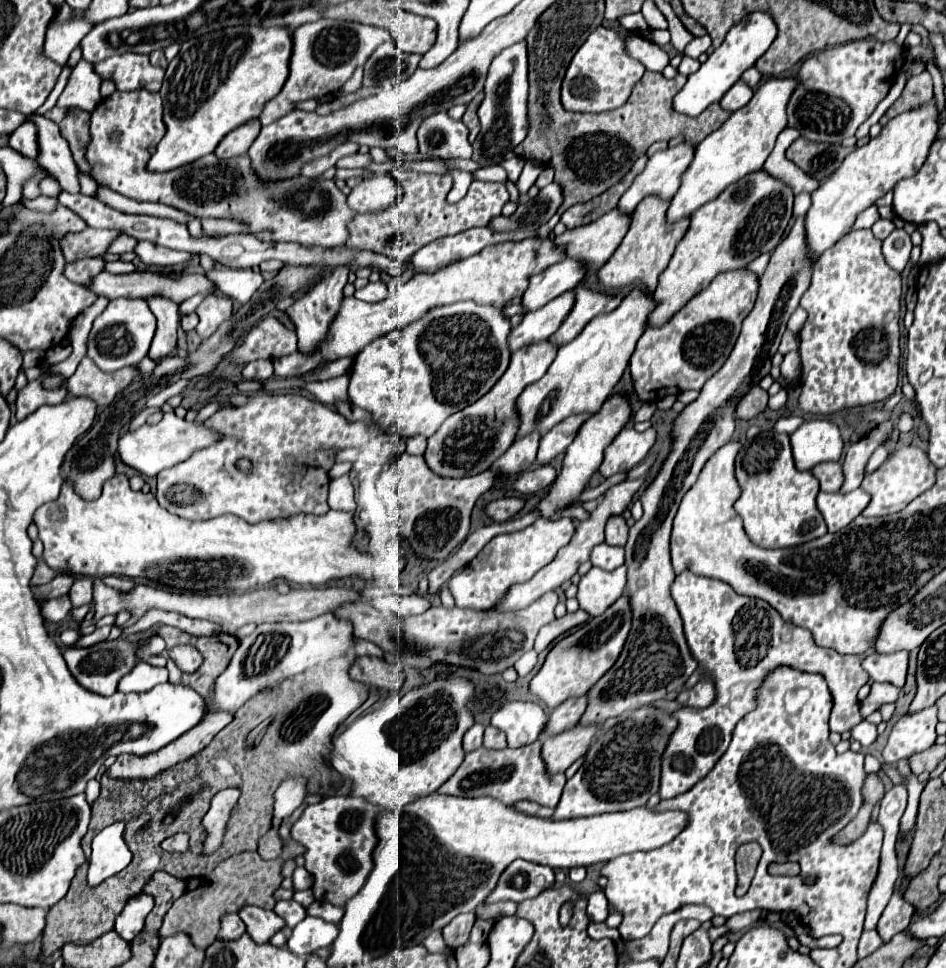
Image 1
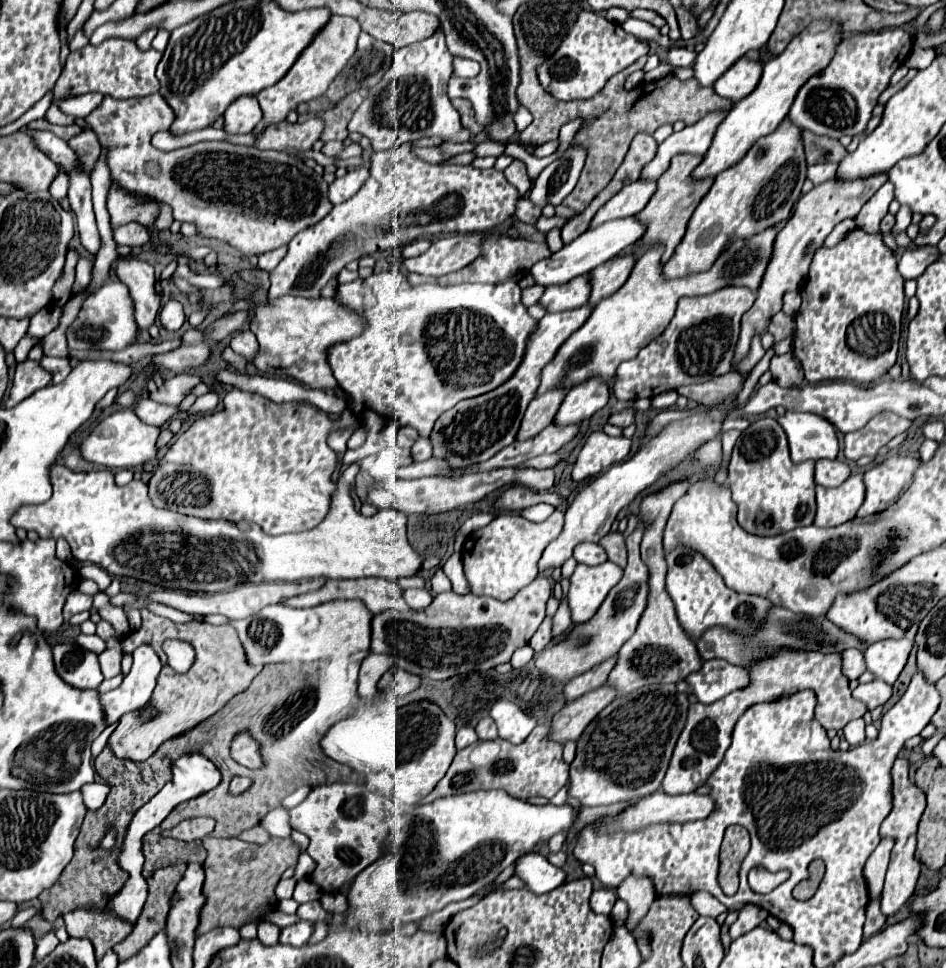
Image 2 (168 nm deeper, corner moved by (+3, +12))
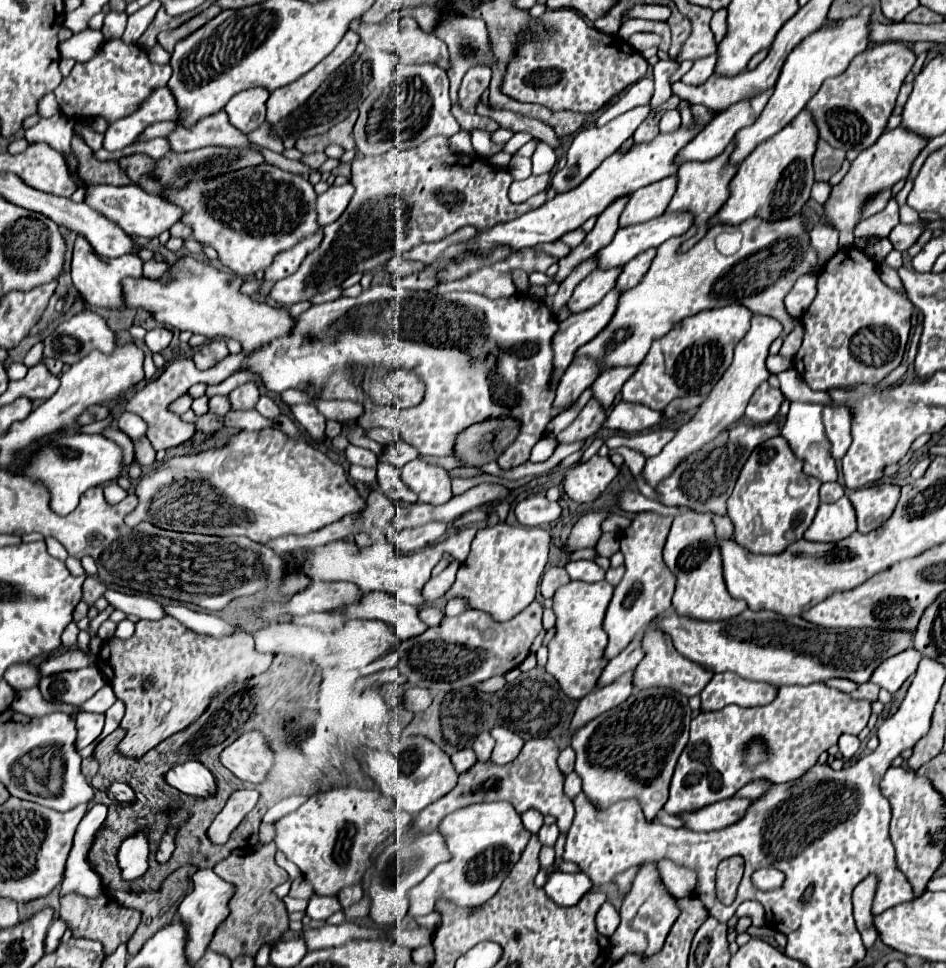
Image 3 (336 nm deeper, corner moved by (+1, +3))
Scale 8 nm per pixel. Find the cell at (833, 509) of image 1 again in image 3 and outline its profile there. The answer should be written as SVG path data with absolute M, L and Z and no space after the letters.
M843 496L837 502L819 504L817 516L809 530L805 532L807 540L813 542L839 542L857 530L855 508L851 508L851 500Z

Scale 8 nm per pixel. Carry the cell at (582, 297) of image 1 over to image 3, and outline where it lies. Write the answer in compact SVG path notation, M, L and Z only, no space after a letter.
M647 250L643 254L635 256L635 260L627 262L621 268L621 274L619 274L617 282L615 282L615 290L623 292L623 290L629 290L635 284L639 284L639 280L643 278L643 274L649 270L649 264L651 264L653 258L655 258L655 250Z

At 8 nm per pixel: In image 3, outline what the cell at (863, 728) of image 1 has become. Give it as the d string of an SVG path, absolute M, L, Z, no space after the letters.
M843 734L841 738L839 738L839 752L843 754L843 758L853 758L853 754L859 750L859 744L861 744L861 740L857 738L857 736L853 736L853 734Z

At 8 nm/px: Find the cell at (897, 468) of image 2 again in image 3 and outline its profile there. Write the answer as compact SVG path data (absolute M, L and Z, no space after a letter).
M875 484L853 490L849 494L857 512L857 530L867 534L881 526L895 510L901 486L897 484Z

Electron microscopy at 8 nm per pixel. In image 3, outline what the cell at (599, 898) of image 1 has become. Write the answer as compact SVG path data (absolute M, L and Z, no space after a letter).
M605 902L597 912L597 930L605 936L611 936L619 926L619 914L611 902Z

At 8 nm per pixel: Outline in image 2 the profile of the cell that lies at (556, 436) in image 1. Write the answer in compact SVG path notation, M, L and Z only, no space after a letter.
M591 377L579 385L575 385L565 401L561 403L555 423L557 425L569 425L579 423L583 419L589 419L595 411L603 409L609 401L609 383L601 377Z

